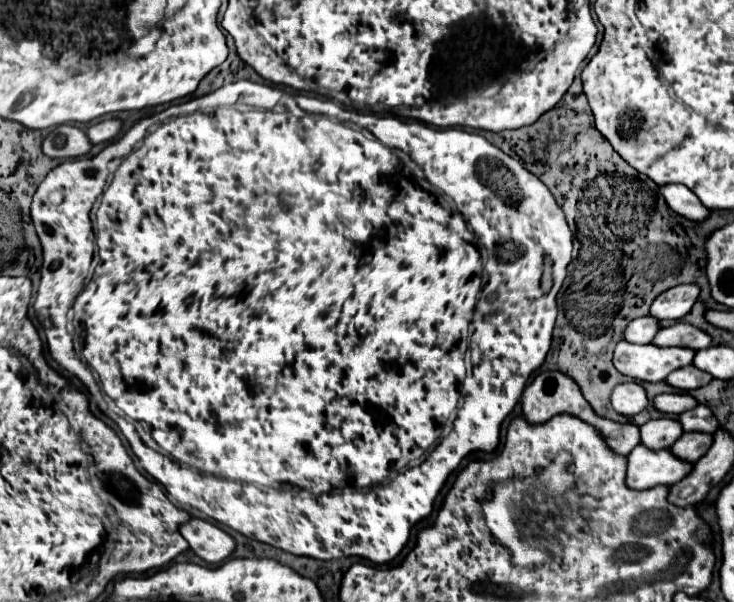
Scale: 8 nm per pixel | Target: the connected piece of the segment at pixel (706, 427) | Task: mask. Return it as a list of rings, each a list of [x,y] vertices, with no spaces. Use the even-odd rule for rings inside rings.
[[[695,406],[693,410],[687,410],[683,414],[679,414],[679,424],[683,426],[683,432],[707,432],[707,434],[715,434],[717,430],[717,422],[715,416],[711,414],[711,410],[707,406]]]

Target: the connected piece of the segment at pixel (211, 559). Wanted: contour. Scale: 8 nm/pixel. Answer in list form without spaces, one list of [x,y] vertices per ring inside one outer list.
[[[199,518],[181,524],[179,532],[189,542],[189,548],[209,564],[221,564],[235,550],[235,540],[229,534]]]

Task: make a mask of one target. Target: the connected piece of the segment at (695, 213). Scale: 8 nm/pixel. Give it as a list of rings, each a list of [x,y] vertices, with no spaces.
[[[667,184],[667,186],[661,186],[659,190],[667,202],[667,206],[671,210],[675,210],[679,216],[687,218],[687,220],[693,220],[693,222],[701,222],[709,216],[709,210],[699,202],[699,198],[689,190],[685,188],[683,184]]]

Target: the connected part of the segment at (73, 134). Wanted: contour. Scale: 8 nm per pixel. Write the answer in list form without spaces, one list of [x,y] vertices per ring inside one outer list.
[[[63,124],[63,126],[53,128],[47,134],[41,148],[43,148],[45,156],[65,160],[65,158],[79,158],[79,156],[87,154],[91,150],[91,142],[83,134],[81,128]]]

